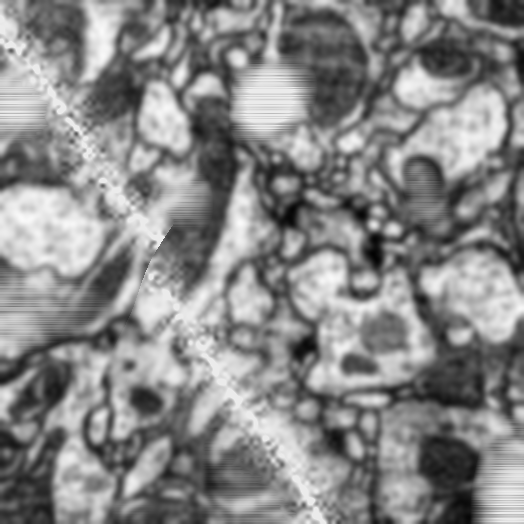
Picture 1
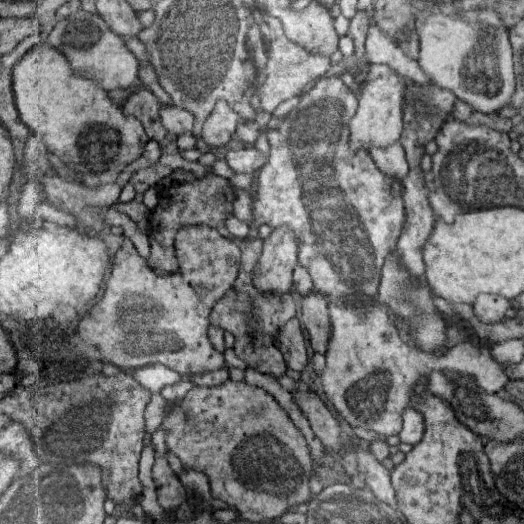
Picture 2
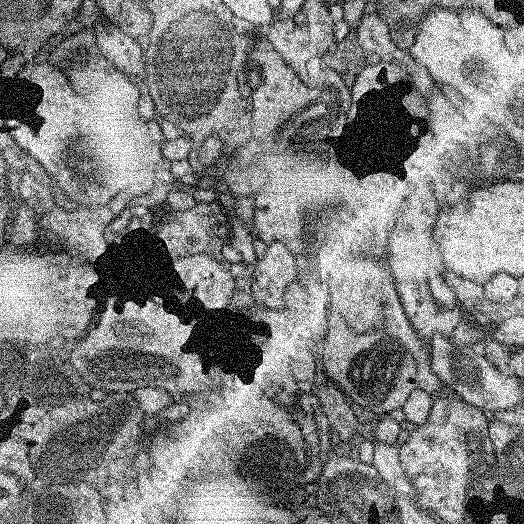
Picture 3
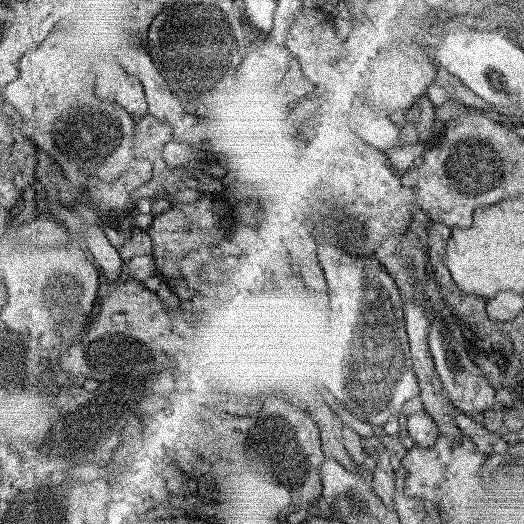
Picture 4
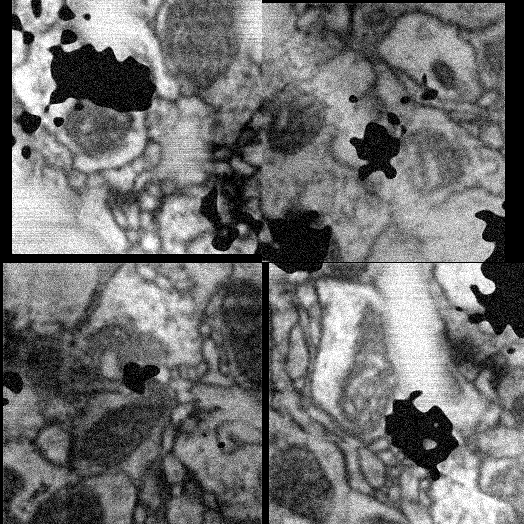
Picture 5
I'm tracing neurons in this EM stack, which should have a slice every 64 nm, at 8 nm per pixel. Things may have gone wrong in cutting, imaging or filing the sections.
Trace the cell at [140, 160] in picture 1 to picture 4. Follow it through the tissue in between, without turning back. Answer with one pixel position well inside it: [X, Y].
[373, 126]

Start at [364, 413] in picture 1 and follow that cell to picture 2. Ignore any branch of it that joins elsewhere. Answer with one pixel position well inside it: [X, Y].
[156, 411]

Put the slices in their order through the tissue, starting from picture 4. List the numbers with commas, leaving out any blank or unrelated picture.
4, 5, 3, 2, 1

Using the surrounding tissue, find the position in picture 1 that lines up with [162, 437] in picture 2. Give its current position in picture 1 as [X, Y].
[360, 462]

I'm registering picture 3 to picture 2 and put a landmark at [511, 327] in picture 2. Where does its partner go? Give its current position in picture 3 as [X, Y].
[517, 303]

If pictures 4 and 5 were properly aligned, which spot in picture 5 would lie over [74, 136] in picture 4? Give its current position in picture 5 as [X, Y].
[82, 120]

